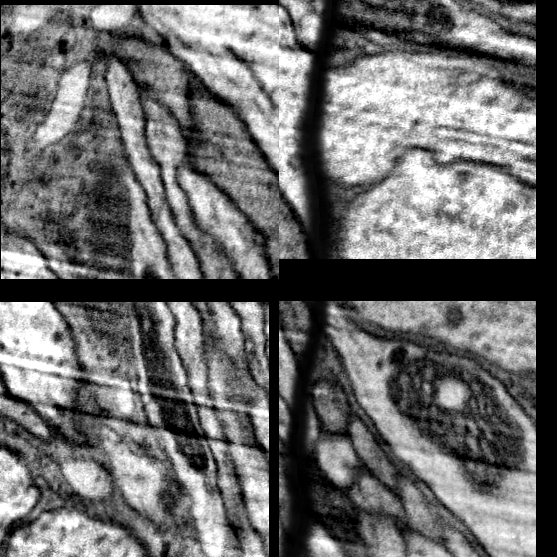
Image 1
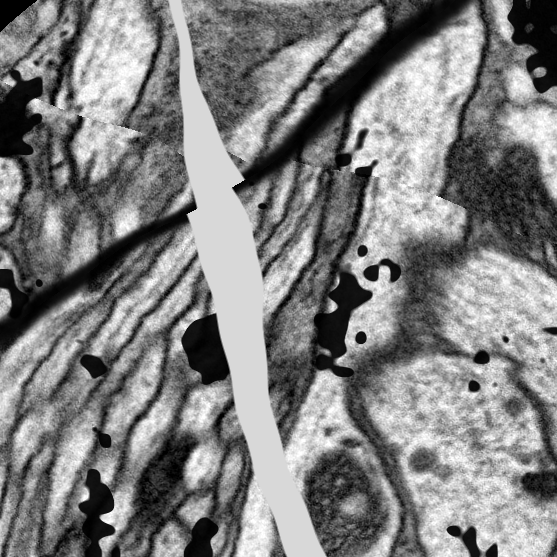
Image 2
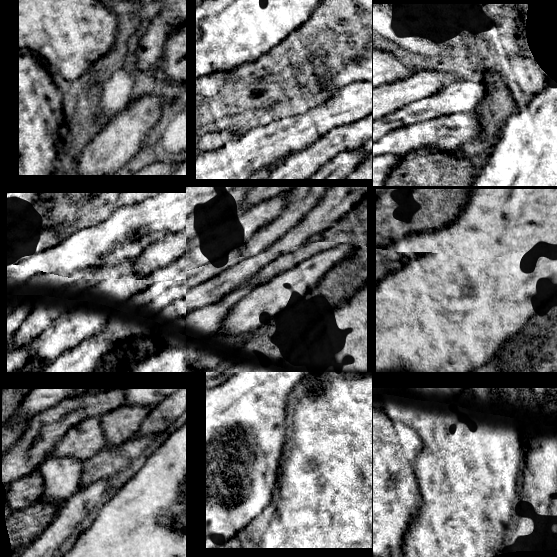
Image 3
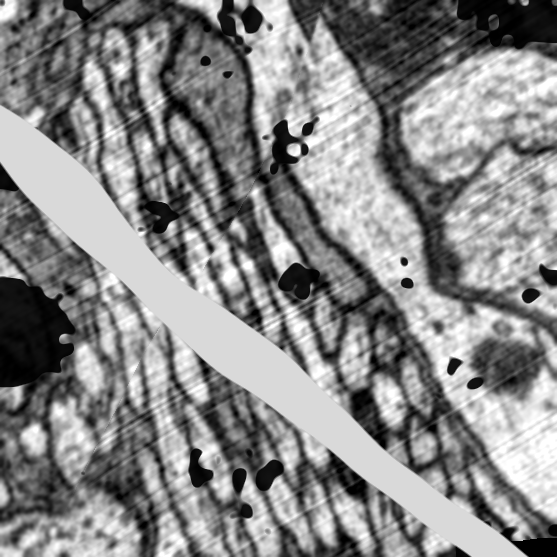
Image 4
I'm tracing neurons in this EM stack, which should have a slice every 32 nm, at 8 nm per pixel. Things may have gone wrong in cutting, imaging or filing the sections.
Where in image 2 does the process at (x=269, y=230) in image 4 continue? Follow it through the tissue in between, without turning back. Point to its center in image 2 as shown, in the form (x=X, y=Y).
(x=275, y=285)

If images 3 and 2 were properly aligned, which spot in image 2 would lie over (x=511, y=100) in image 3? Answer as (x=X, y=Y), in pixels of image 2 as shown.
(x=417, y=1)

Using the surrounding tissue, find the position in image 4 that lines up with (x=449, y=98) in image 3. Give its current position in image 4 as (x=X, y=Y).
(x=116, y=62)

